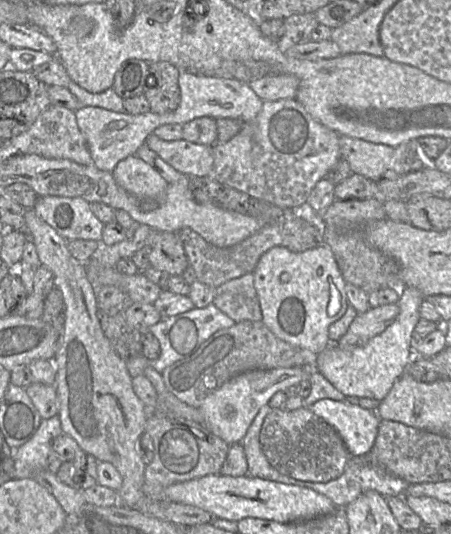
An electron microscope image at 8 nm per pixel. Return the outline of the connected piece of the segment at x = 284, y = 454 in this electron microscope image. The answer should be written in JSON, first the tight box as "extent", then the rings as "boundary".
{"extent":[259,407,352,483],"boundary":[[[305,407],[292,411],[283,408],[271,410],[262,424],[259,441],[265,457],[274,469],[300,481],[326,483],[334,480],[342,475],[346,464],[352,457],[336,430]]]}

